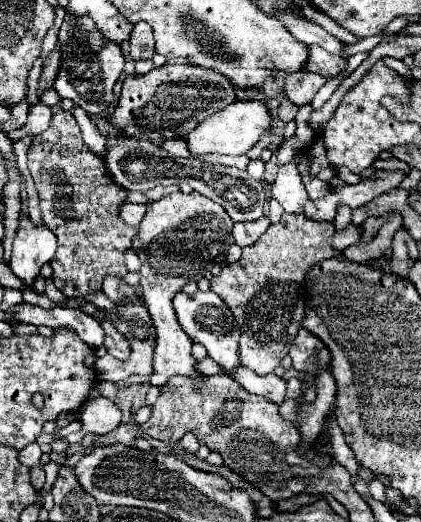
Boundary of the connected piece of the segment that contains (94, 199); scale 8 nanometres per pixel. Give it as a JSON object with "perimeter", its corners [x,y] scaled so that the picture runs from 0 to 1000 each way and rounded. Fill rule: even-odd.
{"perimeter":[[[138,211],[124,222],[114,249],[81,264],[67,287],[67,322],[95,372],[100,418],[138,456],[138,479],[119,502],[119,510],[128,513],[128,525],[124,525],[128,548],[162,571],[195,571],[195,567],[238,559],[247,529],[257,525],[299,529],[304,513],[295,506],[295,479],[309,475],[309,464],[323,448],[323,437],[295,429],[285,418],[285,395],[299,383],[299,364],[285,352],[261,345],[247,310],[200,276],[190,241],[171,215]]]}

